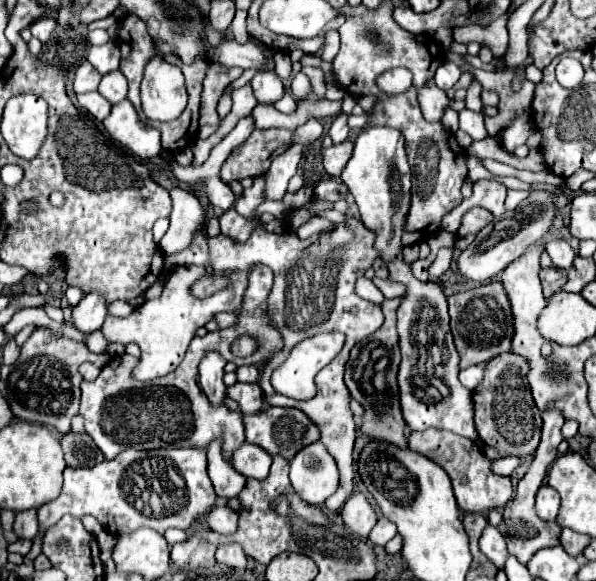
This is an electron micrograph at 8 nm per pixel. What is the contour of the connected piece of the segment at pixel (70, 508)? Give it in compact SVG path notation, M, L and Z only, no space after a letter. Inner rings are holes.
M130 448L114 460L104 460L92 468L68 466L64 470L60 496L38 508L38 522L50 528L64 514L76 518L90 514L114 536L132 532L140 526L164 534L164 530L172 526L186 530L214 504L216 494L206 474L206 448L158 448L150 452Z

